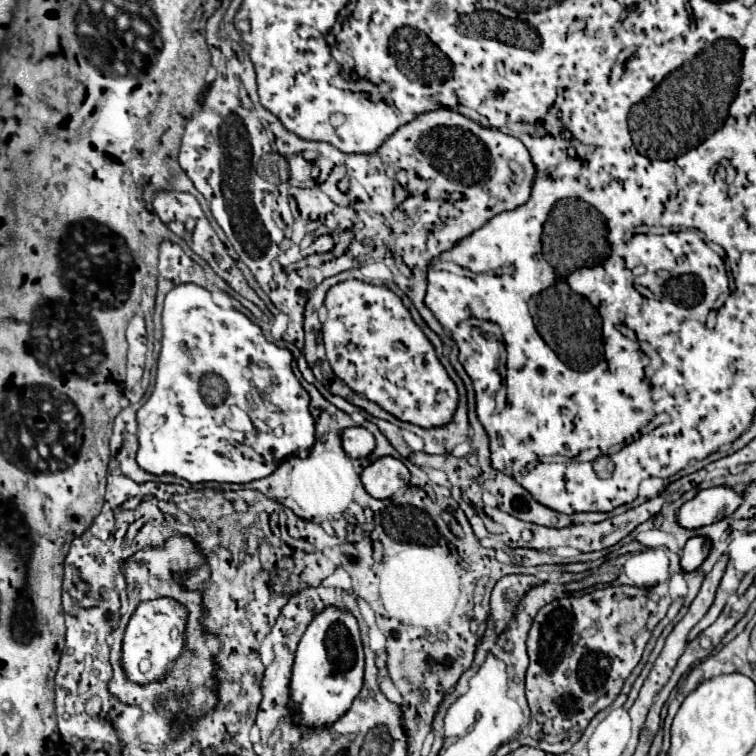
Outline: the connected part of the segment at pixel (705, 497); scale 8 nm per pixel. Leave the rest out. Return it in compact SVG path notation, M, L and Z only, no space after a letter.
M728 485L702 489L694 499L682 505L678 511L678 523L686 529L698 529L732 515L744 501L744 489Z

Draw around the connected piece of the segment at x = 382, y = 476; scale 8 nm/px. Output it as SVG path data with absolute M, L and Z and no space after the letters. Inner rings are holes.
M390 455L380 457L376 461L372 461L364 471L362 471L362 483L366 487L366 491L376 497L376 499L388 499L394 495L394 491L398 491L400 487L404 487L410 479L410 471L406 469L406 465L400 459L394 459Z

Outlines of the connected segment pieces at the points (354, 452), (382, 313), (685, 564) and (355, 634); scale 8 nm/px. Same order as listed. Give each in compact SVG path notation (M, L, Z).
M348 427L342 435L342 447L350 457L366 457L374 449L374 435L364 427Z
M352 279L334 285L324 305L328 317L322 335L330 367L338 379L400 421L438 427L452 419L458 405L456 385L400 297L386 287Z
M700 535L688 539L686 547L682 549L682 559L680 559L684 571L696 571L702 565L702 561L708 557L708 549L704 547L706 547L706 539L700 539Z
M336 605L324 607L310 621L306 633L302 635L294 669L290 681L290 699L296 707L300 723L326 727L348 711L352 701L362 689L364 681L364 645L360 637L360 627L350 611Z

